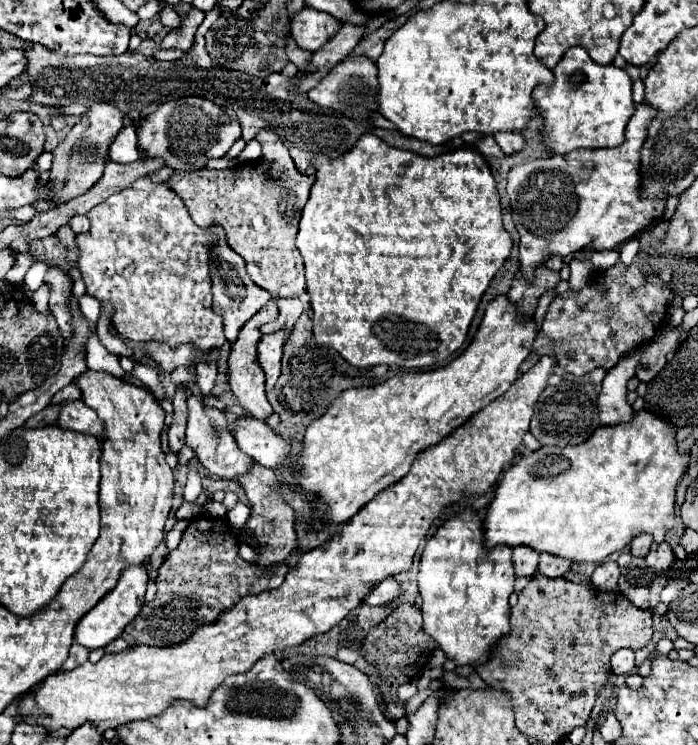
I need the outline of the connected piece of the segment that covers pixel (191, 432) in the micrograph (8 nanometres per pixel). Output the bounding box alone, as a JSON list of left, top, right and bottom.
[185,388,253,480]

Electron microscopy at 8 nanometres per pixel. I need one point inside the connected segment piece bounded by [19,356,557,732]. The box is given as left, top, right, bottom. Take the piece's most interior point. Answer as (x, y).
(381, 539)

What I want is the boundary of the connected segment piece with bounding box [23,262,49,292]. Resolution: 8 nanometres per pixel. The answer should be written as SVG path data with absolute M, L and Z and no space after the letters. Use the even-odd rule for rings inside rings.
M35 262L35 264L29 268L29 272L27 272L23 284L33 292L33 290L37 290L37 288L43 284L47 272L49 272L49 268L47 268L43 262Z

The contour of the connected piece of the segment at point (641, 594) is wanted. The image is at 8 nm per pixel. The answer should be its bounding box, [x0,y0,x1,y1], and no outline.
[623,588,649,608]

